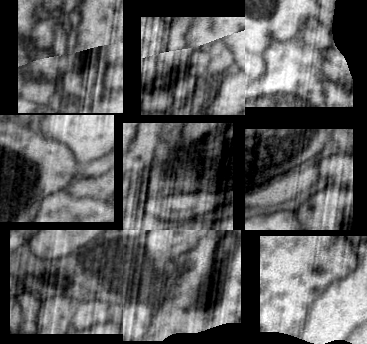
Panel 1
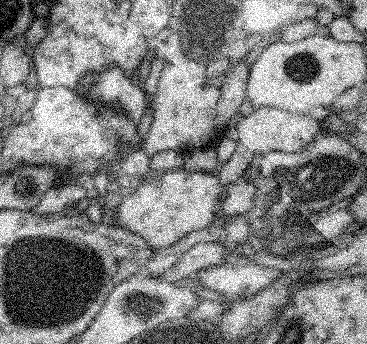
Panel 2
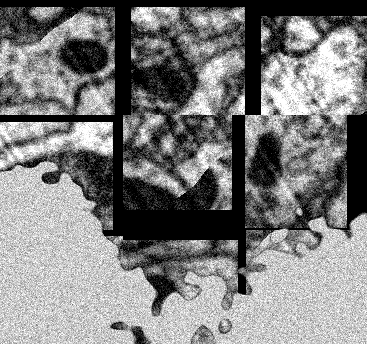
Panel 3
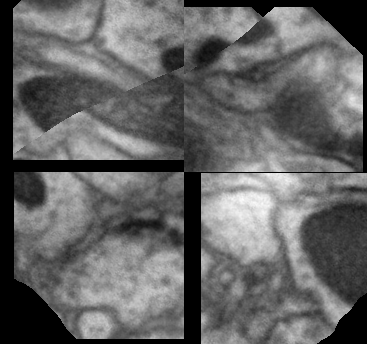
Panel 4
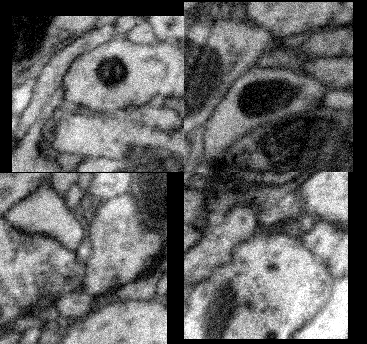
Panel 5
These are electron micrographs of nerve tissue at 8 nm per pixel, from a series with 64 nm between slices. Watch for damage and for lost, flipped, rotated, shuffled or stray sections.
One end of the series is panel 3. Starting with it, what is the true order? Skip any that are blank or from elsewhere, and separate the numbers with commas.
3, 4, 1, 2, 5

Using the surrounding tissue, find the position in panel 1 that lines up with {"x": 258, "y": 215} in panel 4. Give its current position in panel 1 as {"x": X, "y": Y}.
{"x": 80, "y": 142}

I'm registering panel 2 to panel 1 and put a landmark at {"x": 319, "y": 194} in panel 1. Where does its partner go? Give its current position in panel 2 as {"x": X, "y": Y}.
{"x": 364, "y": 234}

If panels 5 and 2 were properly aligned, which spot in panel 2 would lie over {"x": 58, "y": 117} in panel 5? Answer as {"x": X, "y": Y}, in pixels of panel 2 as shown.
{"x": 249, "y": 115}

